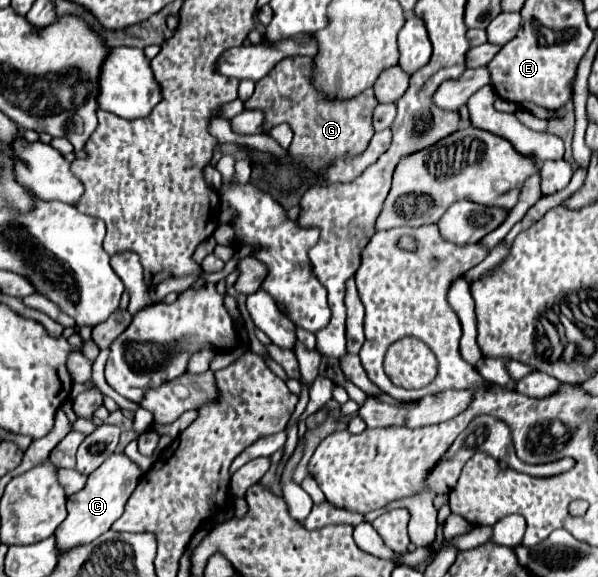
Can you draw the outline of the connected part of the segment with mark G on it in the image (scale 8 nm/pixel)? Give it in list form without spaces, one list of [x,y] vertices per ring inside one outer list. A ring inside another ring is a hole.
[[[308,56],[284,58],[284,62],[278,62],[276,70],[268,74],[268,78],[256,82],[256,90],[244,102],[244,108],[246,110],[256,108],[264,114],[262,124],[264,134],[268,134],[270,128],[274,128],[280,122],[290,124],[294,132],[290,150],[292,158],[314,172],[322,172],[338,158],[354,158],[366,150],[370,138],[374,136],[372,112],[378,102],[372,90],[364,90],[362,94],[342,102],[324,100],[320,94],[316,94],[310,76],[312,76],[312,58]]]

